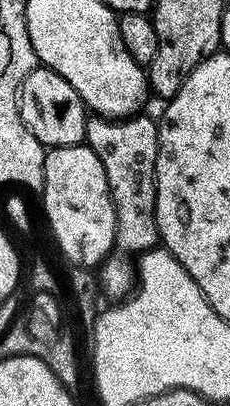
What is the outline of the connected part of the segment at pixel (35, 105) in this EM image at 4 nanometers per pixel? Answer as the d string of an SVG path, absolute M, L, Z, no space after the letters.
M37 68L24 81L19 98L20 114L26 129L29 129L45 148L61 150L83 146L87 143L90 111L84 105L82 96L74 92L74 84L58 76L58 72L47 68Z

